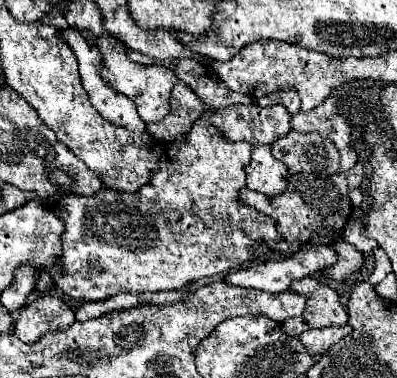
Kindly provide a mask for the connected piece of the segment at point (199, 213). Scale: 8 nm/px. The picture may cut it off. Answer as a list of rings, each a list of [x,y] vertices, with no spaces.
[[[196,121],[180,145],[166,145],[160,157],[160,169],[152,173],[150,183],[136,193],[120,193],[102,189],[96,197],[68,197],[54,213],[64,221],[62,257],[48,273],[56,277],[58,289],[82,301],[102,301],[118,293],[154,293],[182,289],[202,277],[212,277],[238,269],[266,255],[268,241],[284,241],[278,237],[276,221],[252,207],[238,203],[238,191],[246,183],[244,165],[248,165],[252,145],[228,141],[208,121]]]

